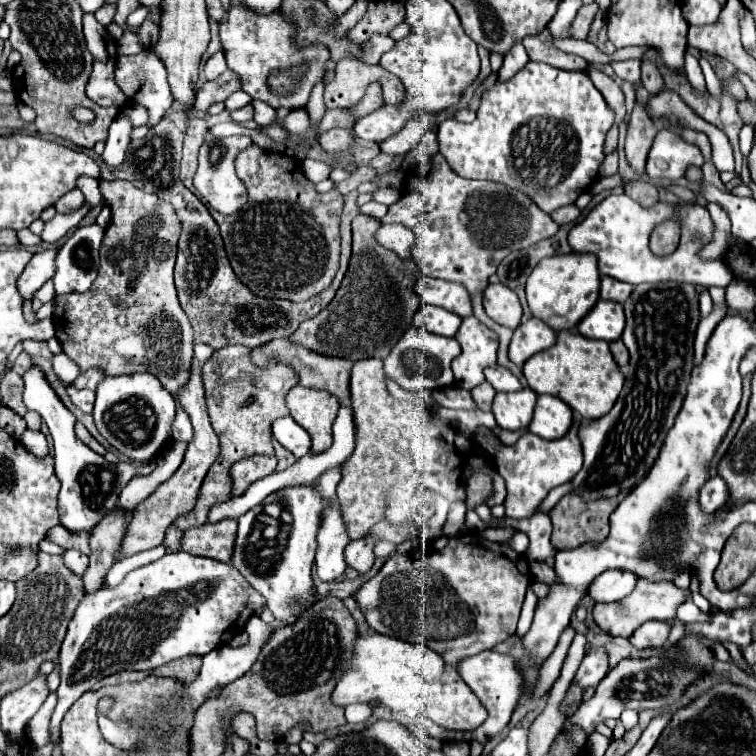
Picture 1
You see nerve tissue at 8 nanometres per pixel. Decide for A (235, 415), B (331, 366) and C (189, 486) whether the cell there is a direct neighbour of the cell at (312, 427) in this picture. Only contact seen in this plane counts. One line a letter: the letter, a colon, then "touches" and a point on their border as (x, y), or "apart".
A: touches (285, 399)
B: touches (321, 390)
C: apart

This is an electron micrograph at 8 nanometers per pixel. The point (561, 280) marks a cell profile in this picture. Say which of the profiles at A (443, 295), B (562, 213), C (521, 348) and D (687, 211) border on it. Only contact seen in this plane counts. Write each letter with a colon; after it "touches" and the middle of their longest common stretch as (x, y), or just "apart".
A: apart
B: apart
C: touches (545, 323)
D: touches (593, 255)

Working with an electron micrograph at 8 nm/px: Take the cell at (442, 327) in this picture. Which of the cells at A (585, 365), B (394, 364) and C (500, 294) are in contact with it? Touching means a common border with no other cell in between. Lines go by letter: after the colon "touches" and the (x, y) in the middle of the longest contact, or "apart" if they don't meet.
A: apart
B: touches (437, 334)
C: apart

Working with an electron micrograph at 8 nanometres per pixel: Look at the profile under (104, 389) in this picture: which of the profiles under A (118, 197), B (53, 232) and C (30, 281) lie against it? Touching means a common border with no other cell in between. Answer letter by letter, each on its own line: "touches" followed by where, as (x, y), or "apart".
A: touches (146, 372)
B: apart
C: apart

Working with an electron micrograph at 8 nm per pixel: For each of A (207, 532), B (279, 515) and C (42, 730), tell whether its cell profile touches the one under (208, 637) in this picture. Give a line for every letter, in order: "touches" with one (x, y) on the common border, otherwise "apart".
A: touches (206, 556)
B: touches (250, 583)
C: touches (52, 715)

